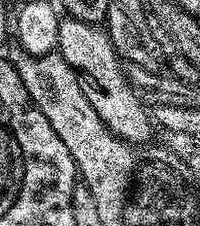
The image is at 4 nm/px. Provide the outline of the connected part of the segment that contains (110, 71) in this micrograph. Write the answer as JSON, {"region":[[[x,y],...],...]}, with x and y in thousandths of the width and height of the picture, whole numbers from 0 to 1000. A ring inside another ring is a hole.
{"region":[[[310,75],[290,88],[285,239],[360,288],[390,327],[400,394],[440,429],[440,465],[480,482],[480,518],[520,535],[555,588],[645,633],[745,637],[780,584],[780,549],[705,420],[670,398],[615,265],[590,257],[580,217],[550,177],[550,150],[505,115],[425,102],[400,84]]]}

